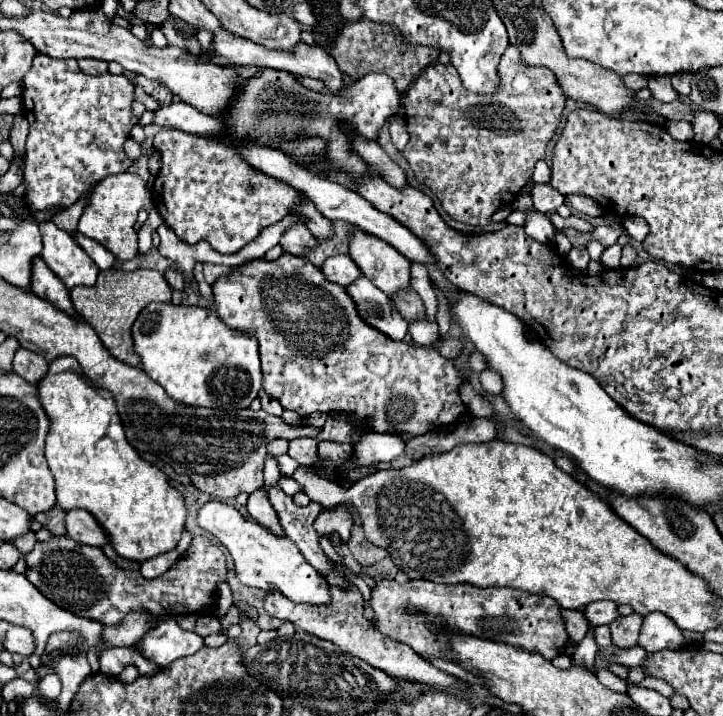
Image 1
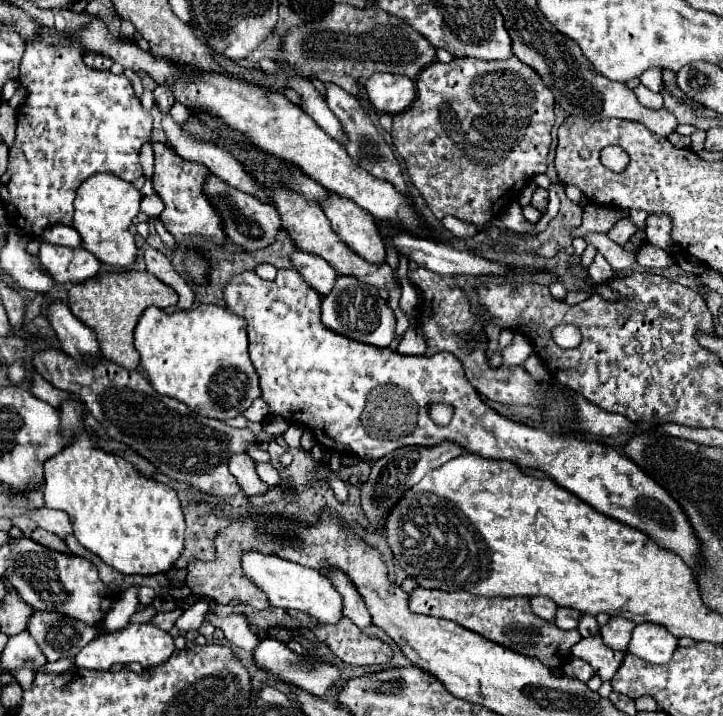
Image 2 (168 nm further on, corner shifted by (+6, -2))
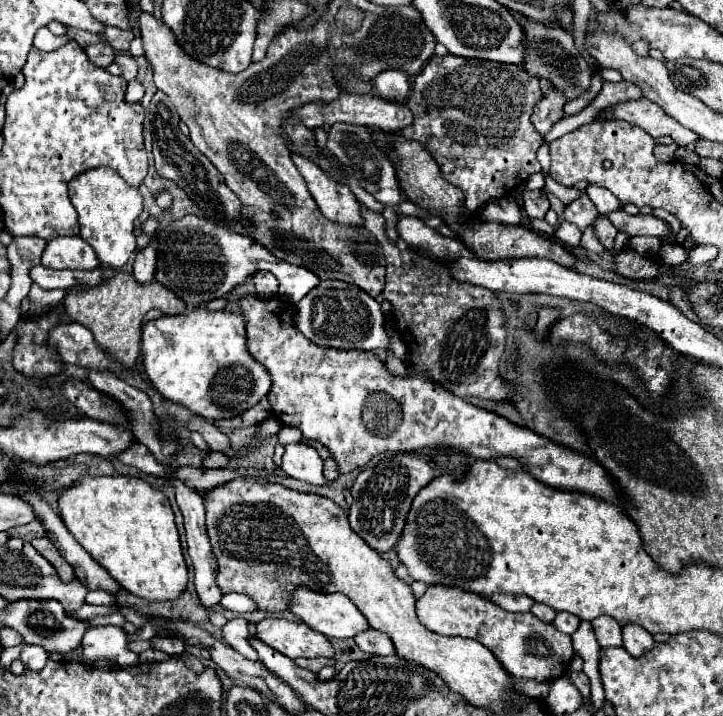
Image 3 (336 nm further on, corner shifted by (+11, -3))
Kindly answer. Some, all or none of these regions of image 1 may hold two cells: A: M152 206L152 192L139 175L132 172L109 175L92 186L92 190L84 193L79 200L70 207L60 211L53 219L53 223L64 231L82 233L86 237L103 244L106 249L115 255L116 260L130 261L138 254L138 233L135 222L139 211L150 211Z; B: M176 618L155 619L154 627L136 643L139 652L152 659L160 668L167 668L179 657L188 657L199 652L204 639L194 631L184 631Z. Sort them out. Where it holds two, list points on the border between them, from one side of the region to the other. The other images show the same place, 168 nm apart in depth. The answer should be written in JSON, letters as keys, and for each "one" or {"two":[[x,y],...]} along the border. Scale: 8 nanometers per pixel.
{"A":{"two":[[92,190],[82,208],[76,231]]},"B":"one"}

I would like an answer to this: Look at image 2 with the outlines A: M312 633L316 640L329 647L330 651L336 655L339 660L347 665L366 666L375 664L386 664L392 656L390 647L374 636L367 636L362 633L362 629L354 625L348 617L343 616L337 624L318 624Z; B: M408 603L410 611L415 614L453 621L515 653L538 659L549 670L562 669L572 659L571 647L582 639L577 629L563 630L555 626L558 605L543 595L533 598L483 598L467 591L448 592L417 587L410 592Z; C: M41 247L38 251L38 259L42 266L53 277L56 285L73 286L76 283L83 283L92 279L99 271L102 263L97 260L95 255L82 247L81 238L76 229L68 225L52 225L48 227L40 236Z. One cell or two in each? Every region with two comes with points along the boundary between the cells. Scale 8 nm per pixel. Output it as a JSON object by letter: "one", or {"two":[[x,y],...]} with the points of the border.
{"A":"one","B":{"two":[[530,598],[530,609],[546,621],[553,622]]},"C":{"two":[[41,241],[61,245],[81,247]]}}

